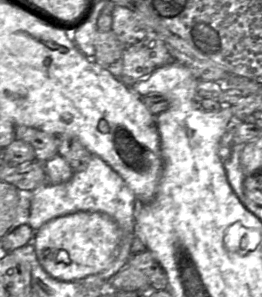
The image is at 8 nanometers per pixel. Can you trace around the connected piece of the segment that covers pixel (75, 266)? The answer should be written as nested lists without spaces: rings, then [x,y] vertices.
[[[80,211],[57,217],[35,231],[32,244],[42,268],[61,281],[75,281],[102,272],[116,255],[121,239],[117,223],[101,212]]]

